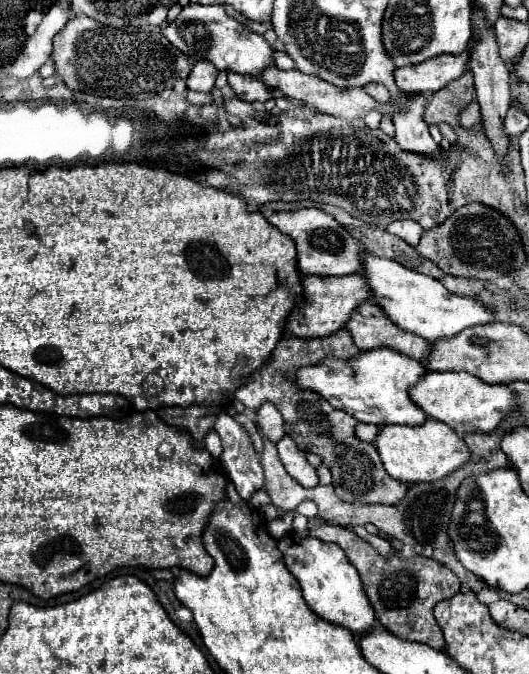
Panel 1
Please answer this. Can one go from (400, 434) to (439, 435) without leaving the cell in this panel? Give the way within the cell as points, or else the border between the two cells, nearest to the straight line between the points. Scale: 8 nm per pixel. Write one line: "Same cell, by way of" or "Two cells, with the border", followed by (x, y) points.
Same cell, by way of (411, 449), (436, 442)

